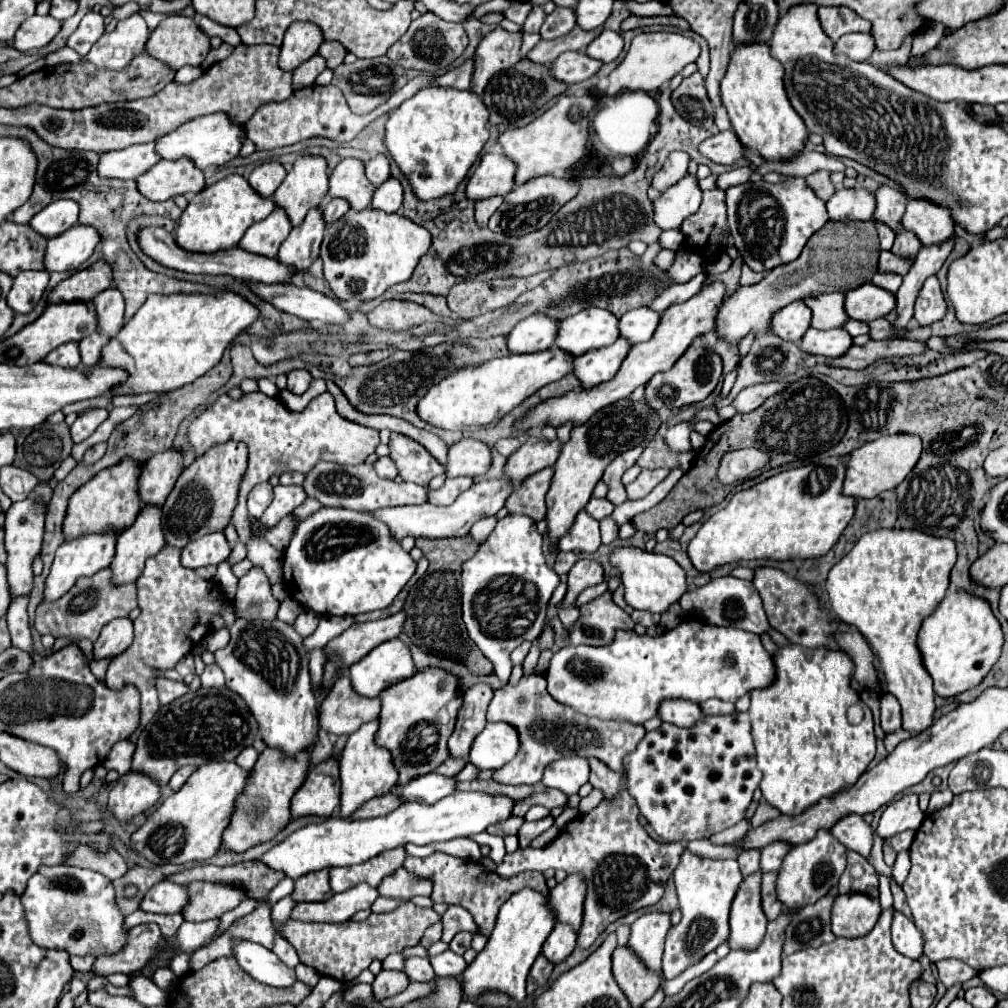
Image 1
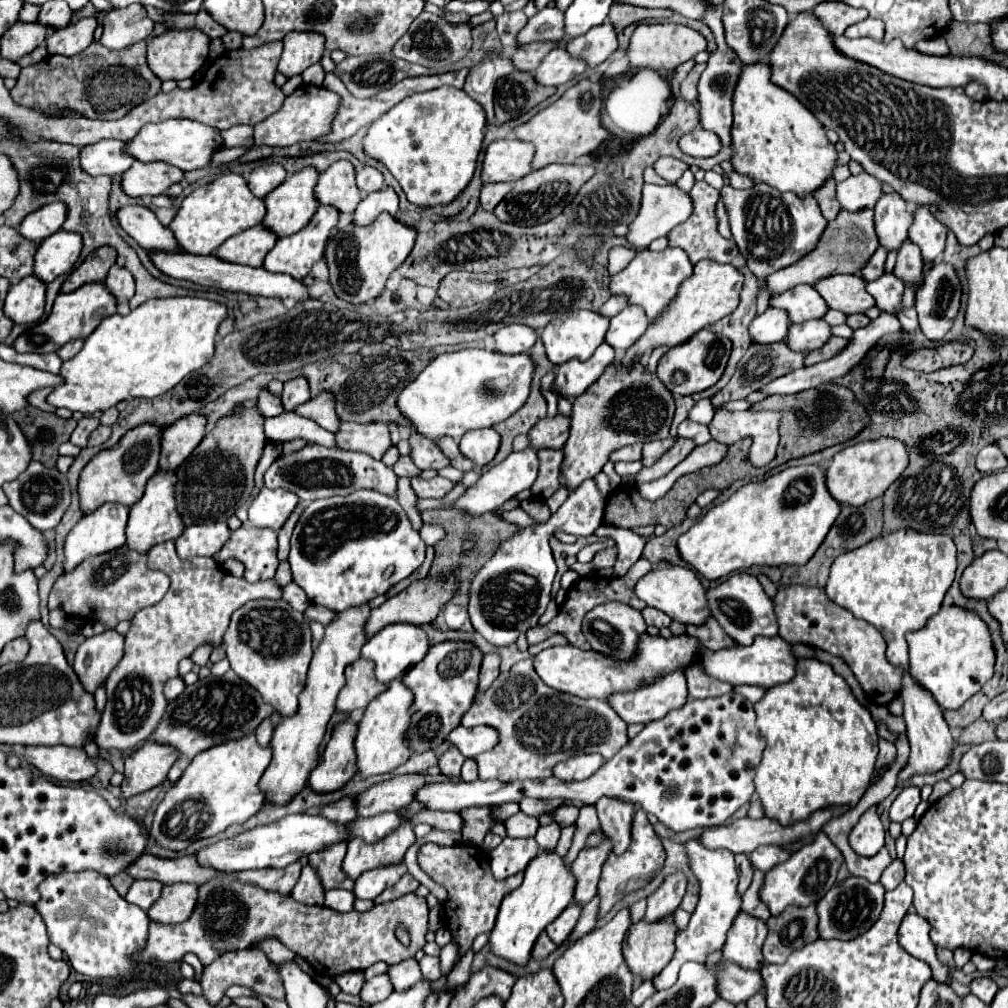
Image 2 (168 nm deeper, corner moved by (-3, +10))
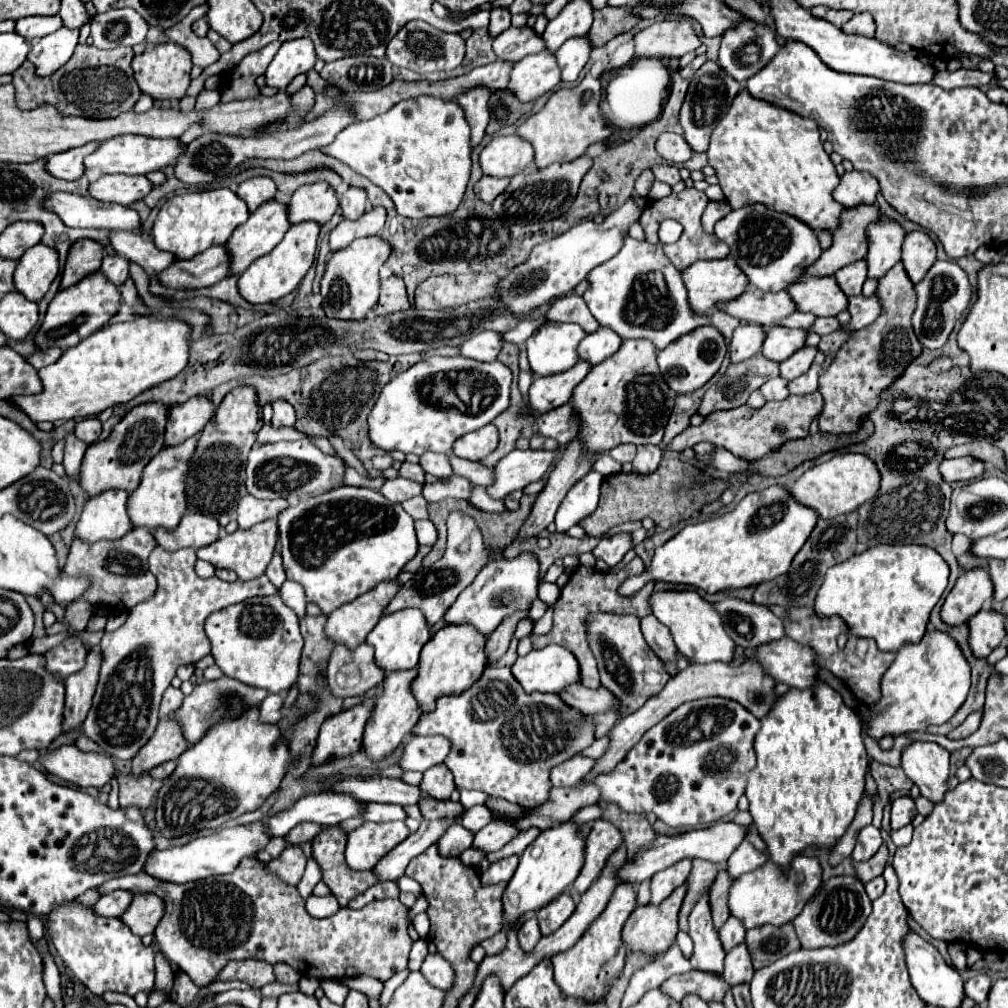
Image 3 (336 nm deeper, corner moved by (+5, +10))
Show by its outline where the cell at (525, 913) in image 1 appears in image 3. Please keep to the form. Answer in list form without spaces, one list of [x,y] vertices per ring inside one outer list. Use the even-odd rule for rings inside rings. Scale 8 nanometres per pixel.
[[[569,820],[565,824],[543,830],[519,856],[519,866],[507,884],[507,890],[503,894],[505,922],[511,924],[521,914],[529,910],[539,910],[551,900],[555,900],[559,894],[563,894],[579,876],[583,862],[585,862],[585,840],[579,836],[579,826],[575,822]]]

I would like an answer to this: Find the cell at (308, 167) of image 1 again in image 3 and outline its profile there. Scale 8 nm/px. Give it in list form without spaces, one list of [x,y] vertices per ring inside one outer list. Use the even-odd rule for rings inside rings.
[[[271,200],[267,204],[263,204],[257,212],[253,212],[249,216],[249,220],[245,224],[241,224],[233,236],[229,236],[229,240],[225,242],[225,248],[229,252],[229,276],[239,276],[243,274],[249,264],[253,260],[257,260],[259,256],[267,254],[277,242],[281,242],[281,238],[285,236],[285,232],[289,230],[289,220],[287,220],[287,206],[279,204],[277,200]]]

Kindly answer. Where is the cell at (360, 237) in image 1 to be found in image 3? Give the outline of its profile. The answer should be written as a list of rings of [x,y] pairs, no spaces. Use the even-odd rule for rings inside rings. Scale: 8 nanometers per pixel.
[[[377,236],[353,240],[345,250],[331,256],[321,278],[321,296],[325,314],[335,320],[365,320],[367,312],[379,300],[379,268],[391,254],[391,246]]]

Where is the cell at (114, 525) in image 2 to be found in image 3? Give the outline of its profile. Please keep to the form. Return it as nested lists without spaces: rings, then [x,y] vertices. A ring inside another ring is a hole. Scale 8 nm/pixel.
[[[109,490],[101,492],[101,496],[89,498],[77,522],[75,538],[83,542],[97,542],[119,540],[125,536],[133,528],[127,514],[127,498],[129,492],[125,490]]]

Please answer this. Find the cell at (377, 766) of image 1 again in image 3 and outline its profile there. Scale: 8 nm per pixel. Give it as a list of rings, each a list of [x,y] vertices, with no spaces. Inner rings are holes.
[[[413,668],[409,672],[391,672],[385,678],[385,682],[383,682],[385,692],[381,698],[377,698],[373,716],[367,722],[365,736],[363,736],[363,748],[371,760],[381,760],[383,756],[391,754],[401,744],[401,740],[411,734],[411,728],[419,720],[423,710],[417,704],[415,696],[411,694],[411,682],[415,680],[415,676],[417,676],[417,668]]]

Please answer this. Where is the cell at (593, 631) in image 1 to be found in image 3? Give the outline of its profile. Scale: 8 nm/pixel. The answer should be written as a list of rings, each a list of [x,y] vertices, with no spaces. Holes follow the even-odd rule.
[[[597,614],[587,624],[589,628],[589,644],[597,660],[597,668],[601,674],[601,686],[613,692],[621,704],[625,704],[625,716],[637,712],[653,694],[659,694],[667,680],[671,678],[663,662],[653,654],[653,650],[647,646],[641,630],[639,630],[639,618],[637,616],[615,616],[615,614]],[[653,670],[653,684],[645,682],[645,672]]]

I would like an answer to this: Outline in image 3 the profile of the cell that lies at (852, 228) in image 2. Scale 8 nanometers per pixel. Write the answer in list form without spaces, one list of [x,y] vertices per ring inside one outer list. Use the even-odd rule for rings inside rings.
[[[875,204],[843,210],[839,228],[833,232],[833,246],[821,254],[821,260],[817,260],[807,274],[833,276],[843,266],[863,260],[867,256],[867,226],[869,222],[877,222],[879,216]]]

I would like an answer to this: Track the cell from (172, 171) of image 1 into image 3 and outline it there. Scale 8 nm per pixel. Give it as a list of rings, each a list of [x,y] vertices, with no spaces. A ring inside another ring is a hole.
[[[107,174],[89,184],[89,194],[99,202],[115,202],[129,206],[143,200],[151,192],[151,182],[145,176]]]

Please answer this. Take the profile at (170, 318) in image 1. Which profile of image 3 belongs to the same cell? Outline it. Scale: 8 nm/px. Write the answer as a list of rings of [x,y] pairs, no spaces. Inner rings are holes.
[[[141,316],[131,322],[105,326],[101,330],[93,332],[89,338],[81,340],[77,346],[63,350],[63,354],[57,362],[39,370],[39,376],[43,382],[43,390],[39,394],[15,396],[15,398],[11,398],[11,402],[17,408],[21,408],[25,414],[29,414],[29,418],[35,424],[39,424],[43,420],[55,422],[55,420],[95,416],[95,414],[103,412],[105,408],[133,400],[137,394],[141,394],[143,390],[147,390],[155,384],[175,378],[187,366],[187,360],[189,360],[189,334],[191,334],[191,328],[181,320],[159,320],[159,318],[149,320],[149,316]]]

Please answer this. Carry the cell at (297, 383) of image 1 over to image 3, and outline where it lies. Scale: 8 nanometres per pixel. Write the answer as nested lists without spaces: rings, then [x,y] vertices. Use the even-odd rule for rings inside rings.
[[[285,400],[273,402],[273,420],[271,420],[271,424],[275,428],[295,426],[295,410],[291,408],[291,404],[287,404]]]

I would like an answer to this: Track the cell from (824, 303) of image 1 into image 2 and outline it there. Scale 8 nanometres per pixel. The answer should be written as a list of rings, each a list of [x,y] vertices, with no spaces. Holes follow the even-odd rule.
[[[801,284],[785,294],[773,296],[771,306],[787,310],[789,320],[793,324],[813,318],[823,318],[825,312],[829,310],[829,306],[825,306],[825,300],[821,300],[821,294],[811,284]]]

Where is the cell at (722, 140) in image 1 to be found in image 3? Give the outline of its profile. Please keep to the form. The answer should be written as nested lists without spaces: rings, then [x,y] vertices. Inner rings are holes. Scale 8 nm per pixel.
[[[667,132],[661,134],[657,138],[655,148],[657,148],[657,154],[671,164],[683,164],[693,156],[693,150],[685,142],[685,138],[679,134],[667,134]]]

